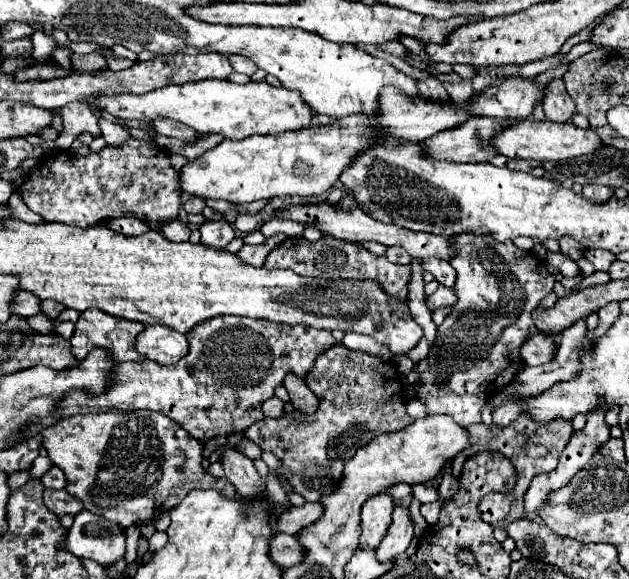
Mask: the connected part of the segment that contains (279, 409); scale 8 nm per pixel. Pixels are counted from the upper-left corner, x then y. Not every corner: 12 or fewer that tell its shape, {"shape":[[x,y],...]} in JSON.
{"shape":[[270,397],[262,411],[270,419],[284,415],[284,401]]}

